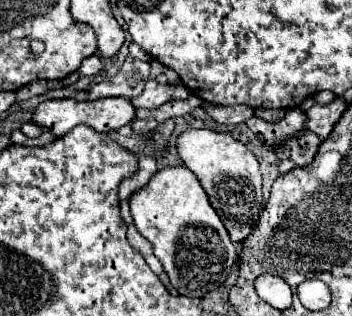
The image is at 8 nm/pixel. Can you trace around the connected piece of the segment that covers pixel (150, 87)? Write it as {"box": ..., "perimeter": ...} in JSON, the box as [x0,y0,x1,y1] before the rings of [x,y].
{"box":[131,61,191,109],"perimeter":[[[151,61],[151,77],[145,85],[145,91],[131,99],[131,105],[135,109],[139,109],[139,107],[141,109],[157,109],[157,107],[161,107],[163,103],[167,103],[171,99],[187,99],[191,95],[185,85],[179,85],[175,89],[169,87],[169,85],[159,85],[155,81],[155,77],[159,73],[163,73],[163,65],[159,61]]]}

